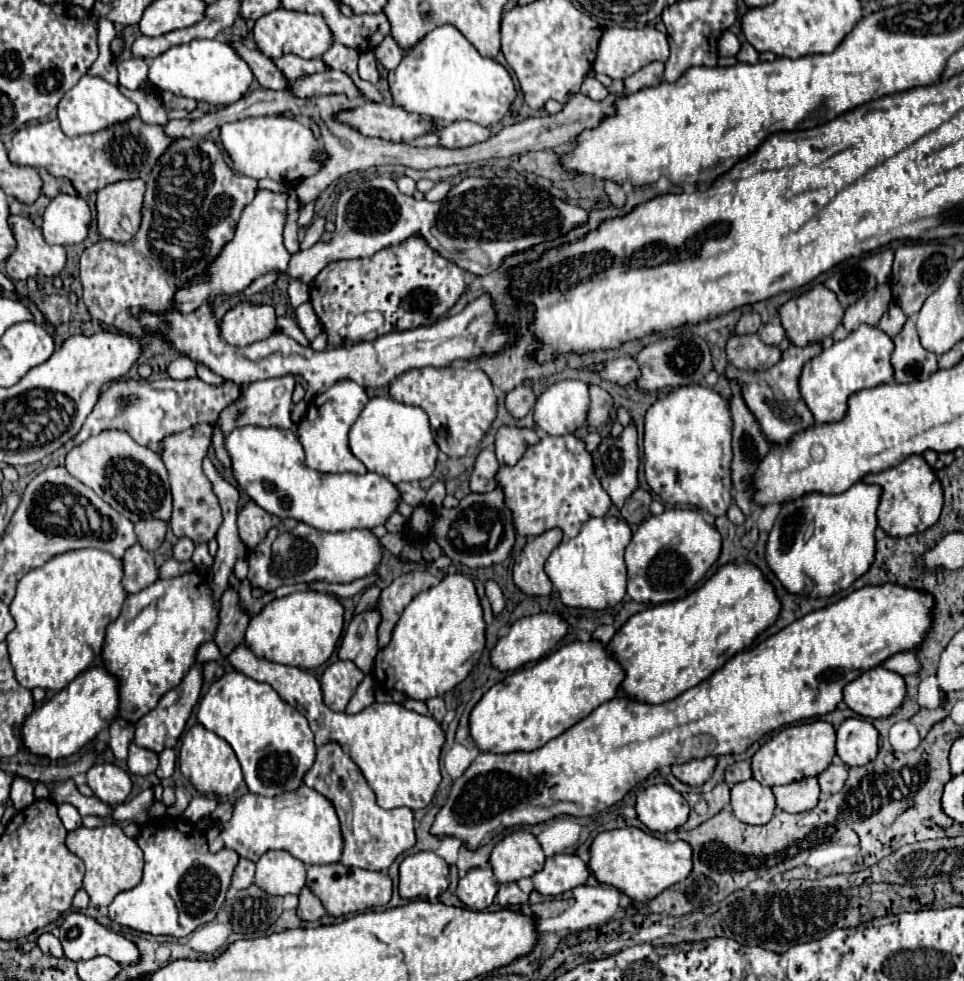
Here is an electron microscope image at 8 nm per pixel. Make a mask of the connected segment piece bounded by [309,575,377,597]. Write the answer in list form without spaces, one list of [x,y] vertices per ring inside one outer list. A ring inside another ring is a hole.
[[[371,575],[371,577],[363,577],[363,579],[357,579],[357,581],[353,581],[353,583],[323,583],[323,581],[313,581],[313,583],[309,583],[309,587],[311,589],[315,589],[315,591],[323,591],[323,593],[333,593],[333,595],[337,595],[337,597],[353,597],[355,593],[359,593],[363,587],[367,587],[367,585],[371,585],[371,583],[375,583],[377,581],[377,577],[375,575]]]

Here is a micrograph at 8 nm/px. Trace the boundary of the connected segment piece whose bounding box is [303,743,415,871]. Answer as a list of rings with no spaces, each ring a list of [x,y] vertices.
[[[325,743],[317,749],[317,759],[313,767],[305,773],[303,783],[325,795],[341,821],[343,833],[343,855],[341,863],[347,867],[361,867],[367,871],[387,871],[391,863],[405,851],[415,845],[415,821],[413,811],[407,807],[385,811],[377,805],[375,791],[367,785],[365,777],[359,773],[359,779],[351,779],[351,771],[357,771],[355,763],[341,751],[335,743]]]

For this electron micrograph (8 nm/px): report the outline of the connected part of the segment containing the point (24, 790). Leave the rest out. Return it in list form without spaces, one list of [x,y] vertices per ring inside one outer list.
[[[15,777],[11,783],[11,801],[17,803],[17,811],[23,811],[25,807],[29,807],[35,801],[33,785],[27,779]]]

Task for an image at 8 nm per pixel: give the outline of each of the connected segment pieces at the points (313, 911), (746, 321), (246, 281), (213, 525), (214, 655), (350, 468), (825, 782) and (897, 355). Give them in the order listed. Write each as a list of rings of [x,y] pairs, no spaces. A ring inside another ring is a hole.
[[[305,887],[301,893],[299,893],[299,907],[297,907],[297,915],[303,919],[303,921],[317,921],[325,915],[325,907],[323,903],[313,895],[313,891],[309,887]]]
[[[747,311],[741,315],[741,319],[735,325],[735,333],[743,335],[743,333],[757,333],[757,329],[761,327],[761,315],[757,311]]]
[[[257,191],[257,197],[251,205],[245,207],[239,225],[235,229],[233,241],[229,241],[217,261],[209,267],[205,277],[199,277],[189,285],[189,289],[179,289],[175,293],[175,301],[179,303],[181,313],[189,313],[197,309],[205,299],[217,297],[221,293],[233,295],[249,287],[257,277],[263,273],[269,273],[273,269],[287,271],[289,267],[289,251],[283,247],[283,227],[285,227],[285,215],[287,215],[287,203],[285,195],[271,193],[271,191]]]
[[[209,423],[193,425],[183,433],[167,437],[161,453],[161,459],[169,471],[169,483],[171,483],[171,495],[173,495],[171,529],[175,537],[189,537],[195,543],[211,541],[223,523],[219,499],[213,491],[213,485],[209,483],[209,479],[201,469],[201,461],[207,455],[207,449],[211,445],[211,435],[213,435],[213,427]]]
[[[213,641],[203,643],[203,645],[199,647],[199,651],[197,651],[197,661],[199,661],[199,663],[219,661],[219,663],[223,663],[223,665],[225,665],[225,669],[231,669],[231,667],[229,667],[229,663],[227,663],[227,659],[225,659],[225,657],[221,657],[221,653],[219,653],[219,649],[217,649],[217,645],[215,645]]]
[[[339,381],[335,383],[329,391],[317,395],[311,405],[307,407],[307,417],[297,425],[299,427],[299,441],[305,449],[307,465],[315,471],[321,473],[355,473],[355,475],[365,475],[367,469],[365,465],[355,459],[347,445],[347,433],[359,413],[363,411],[365,403],[369,401],[367,393],[363,387],[359,387],[355,381]]]
[[[835,761],[821,775],[817,775],[817,779],[819,779],[819,787],[821,787],[823,793],[837,793],[845,785],[847,767],[841,765],[839,761]]]
[[[909,317],[901,333],[893,339],[895,351],[891,355],[891,365],[895,369],[897,383],[909,383],[917,379],[927,379],[937,371],[937,355],[921,347],[915,329],[915,317]]]

